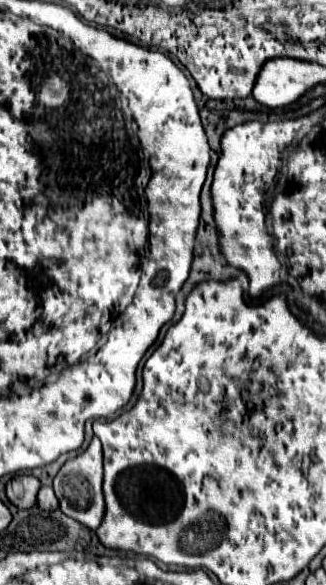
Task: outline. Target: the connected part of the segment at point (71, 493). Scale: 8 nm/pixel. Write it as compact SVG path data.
M94 437L88 449L80 453L78 457L68 459L54 479L54 493L58 493L62 513L80 521L88 529L98 529L104 519L106 503L102 495L102 477L104 477L102 475L102 447L100 447L100 439Z

